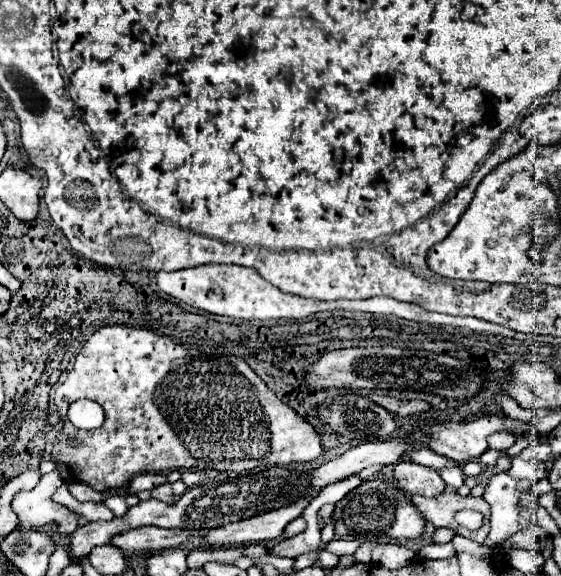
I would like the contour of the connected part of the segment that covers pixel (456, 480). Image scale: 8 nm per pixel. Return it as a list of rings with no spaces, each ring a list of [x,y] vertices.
[[[448,467],[448,469],[440,469],[440,477],[446,481],[446,485],[452,485],[452,487],[460,487],[464,483],[464,473],[462,473],[462,467]]]

